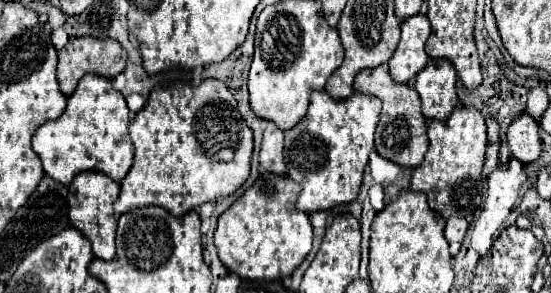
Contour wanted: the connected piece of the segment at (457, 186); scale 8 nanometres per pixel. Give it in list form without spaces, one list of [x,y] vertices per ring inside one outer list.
[[[458,105],[446,121],[432,121],[432,119],[428,121],[428,139],[430,139],[428,153],[424,161],[414,169],[410,189],[426,193],[430,209],[440,213],[444,219],[452,215],[458,215],[458,217],[472,215],[482,205],[482,193],[484,193],[482,167],[484,167],[484,155],[486,155],[486,123],[482,113],[476,107]]]

